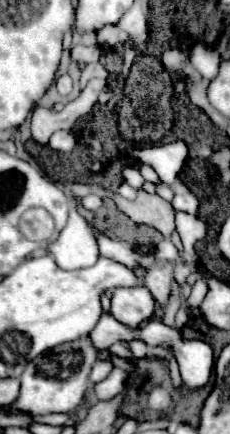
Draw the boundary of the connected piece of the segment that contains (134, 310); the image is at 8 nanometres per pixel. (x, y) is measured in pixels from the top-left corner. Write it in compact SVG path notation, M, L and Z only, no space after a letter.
M143 285L129 289L115 289L111 297L111 313L113 317L127 327L141 327L141 323L151 321L155 307L155 299L151 291Z

